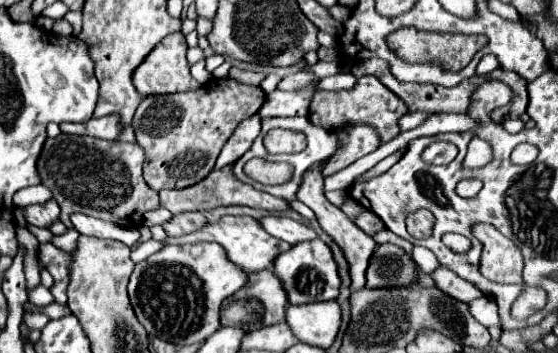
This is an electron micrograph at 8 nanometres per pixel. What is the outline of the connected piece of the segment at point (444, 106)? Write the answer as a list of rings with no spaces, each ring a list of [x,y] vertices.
[[[377,61],[377,71],[369,71],[369,75],[377,77],[387,89],[403,99],[409,111],[427,113],[467,113],[469,95],[485,81],[485,77],[475,75],[473,79],[465,79],[465,83],[459,83],[451,89],[419,83],[397,83],[397,79],[391,77],[391,71],[381,61]]]

